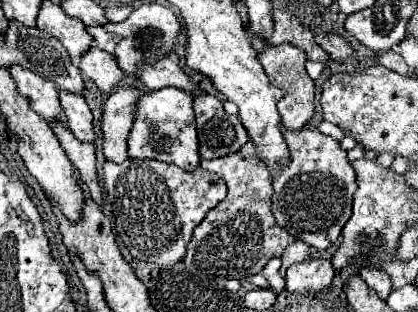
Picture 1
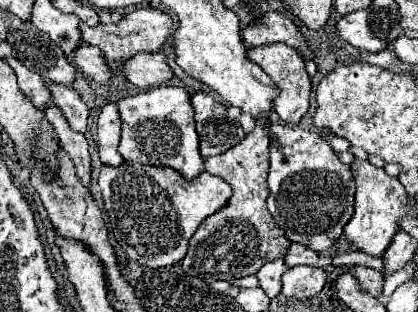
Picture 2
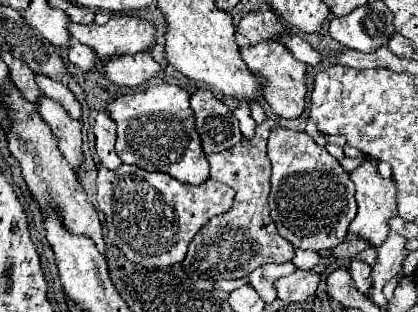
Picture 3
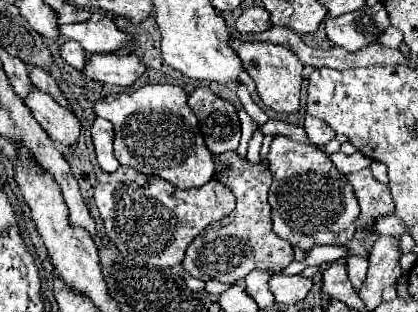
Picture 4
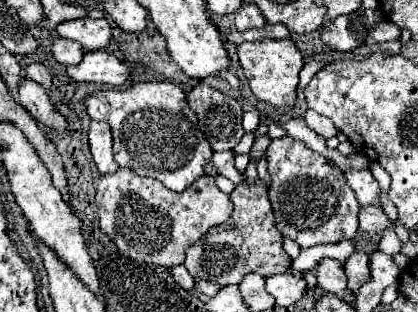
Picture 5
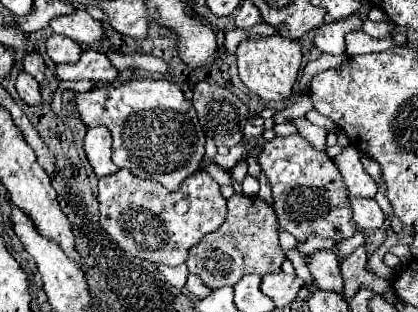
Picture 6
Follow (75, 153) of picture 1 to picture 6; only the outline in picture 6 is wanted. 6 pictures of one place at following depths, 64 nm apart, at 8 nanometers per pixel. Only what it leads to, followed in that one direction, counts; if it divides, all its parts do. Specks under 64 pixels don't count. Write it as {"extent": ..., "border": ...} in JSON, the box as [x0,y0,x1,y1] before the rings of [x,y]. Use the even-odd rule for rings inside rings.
{"extent":[14,70,42,106],"border":[[[24,70],[18,74],[14,86],[16,86],[16,92],[20,94],[20,98],[26,104],[30,104],[30,106],[42,106],[40,104],[40,86],[38,86],[38,82],[32,76],[28,76]]]}

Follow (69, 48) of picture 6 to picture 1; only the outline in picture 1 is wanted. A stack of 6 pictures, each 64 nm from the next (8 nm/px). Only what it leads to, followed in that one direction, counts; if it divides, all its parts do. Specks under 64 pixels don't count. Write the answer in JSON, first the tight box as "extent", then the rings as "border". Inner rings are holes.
{"extent":[80,46,122,92],"border":[[[94,46],[80,58],[80,70],[84,70],[84,74],[92,78],[94,84],[104,92],[116,88],[122,80],[122,70],[118,68],[116,60],[108,56],[108,52]]]}

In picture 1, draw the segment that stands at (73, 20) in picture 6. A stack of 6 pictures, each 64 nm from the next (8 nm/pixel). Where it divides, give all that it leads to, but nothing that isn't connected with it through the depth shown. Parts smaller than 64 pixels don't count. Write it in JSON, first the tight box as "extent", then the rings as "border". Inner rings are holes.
{"extent":[86,2,180,76],"border":[[[150,2],[150,4],[142,4],[136,10],[132,10],[132,14],[124,22],[86,28],[86,32],[92,36],[96,48],[110,52],[118,60],[120,68],[134,76],[138,62],[152,62],[160,54],[172,52],[176,38],[180,34],[180,22],[170,8]]]}

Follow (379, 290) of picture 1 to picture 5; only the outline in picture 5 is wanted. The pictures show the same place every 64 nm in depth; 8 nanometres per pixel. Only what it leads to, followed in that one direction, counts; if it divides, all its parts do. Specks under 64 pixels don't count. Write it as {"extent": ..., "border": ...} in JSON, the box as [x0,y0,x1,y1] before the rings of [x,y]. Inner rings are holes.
{"extent":[344,250,370,294],"border":[[[358,250],[344,262],[344,272],[348,276],[348,290],[352,294],[356,294],[358,288],[364,284],[364,280],[368,280],[368,260],[370,256]]]}

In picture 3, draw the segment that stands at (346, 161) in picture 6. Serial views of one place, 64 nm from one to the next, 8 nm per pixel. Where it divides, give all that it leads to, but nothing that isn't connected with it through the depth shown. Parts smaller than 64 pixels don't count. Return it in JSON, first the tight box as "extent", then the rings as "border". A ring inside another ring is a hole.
{"extent":[350,160,398,248],"border":[[[370,160],[364,162],[360,168],[356,168],[354,172],[350,172],[350,180],[356,184],[356,202],[358,202],[358,214],[350,224],[350,232],[366,238],[372,244],[372,248],[378,248],[388,236],[388,220],[398,214],[396,212],[396,186],[390,178],[388,180],[380,178],[376,174],[376,166]]]}

